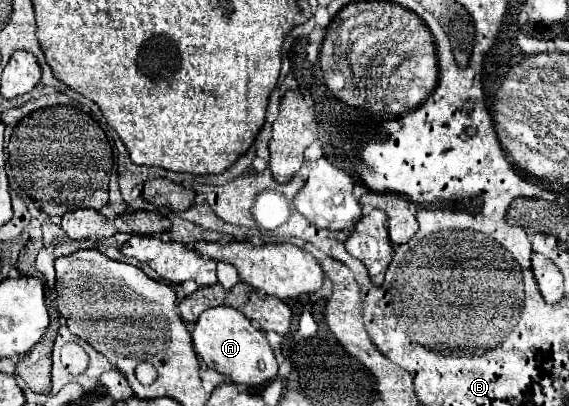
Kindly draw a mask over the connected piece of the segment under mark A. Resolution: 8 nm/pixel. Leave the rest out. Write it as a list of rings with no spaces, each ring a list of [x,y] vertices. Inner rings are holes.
[[[217,306],[205,310],[191,332],[193,348],[203,358],[203,362],[229,376],[233,384],[247,384],[247,386],[263,386],[277,376],[277,362],[269,342],[265,340],[265,332],[257,330],[239,310],[229,306]]]

